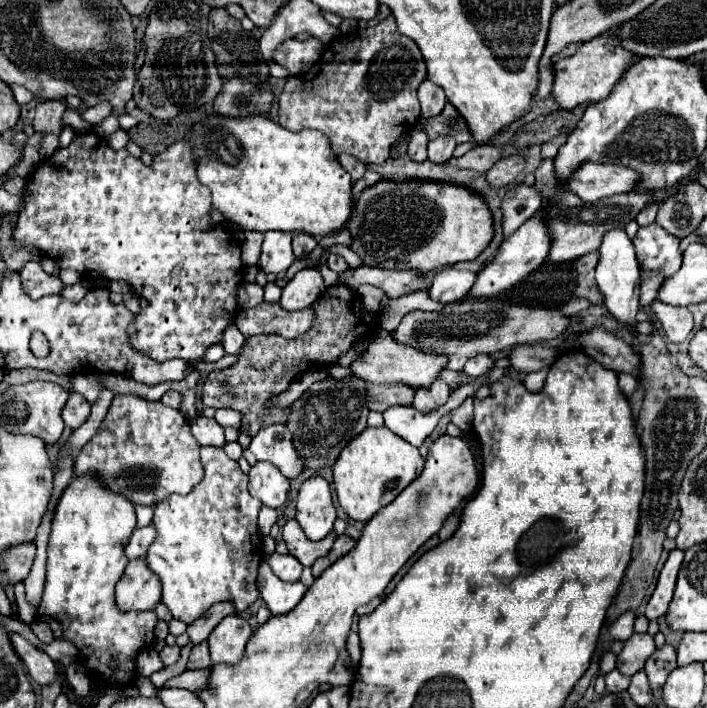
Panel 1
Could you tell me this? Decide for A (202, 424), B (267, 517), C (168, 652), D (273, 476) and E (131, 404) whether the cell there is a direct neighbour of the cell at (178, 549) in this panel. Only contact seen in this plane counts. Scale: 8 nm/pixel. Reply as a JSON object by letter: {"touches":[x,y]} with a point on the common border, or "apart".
{"A":{"touches":[211,445]},"B":{"touches":[257,522]},"C":"apart","D":{"touches":[251,494]},"E":{"touches":[193,486]}}

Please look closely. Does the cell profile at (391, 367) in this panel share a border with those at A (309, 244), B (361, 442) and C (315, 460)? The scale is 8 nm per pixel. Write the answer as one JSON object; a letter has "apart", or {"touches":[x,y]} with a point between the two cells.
{"A":"apart","B":"apart","C":{"touches":[361,378]}}

